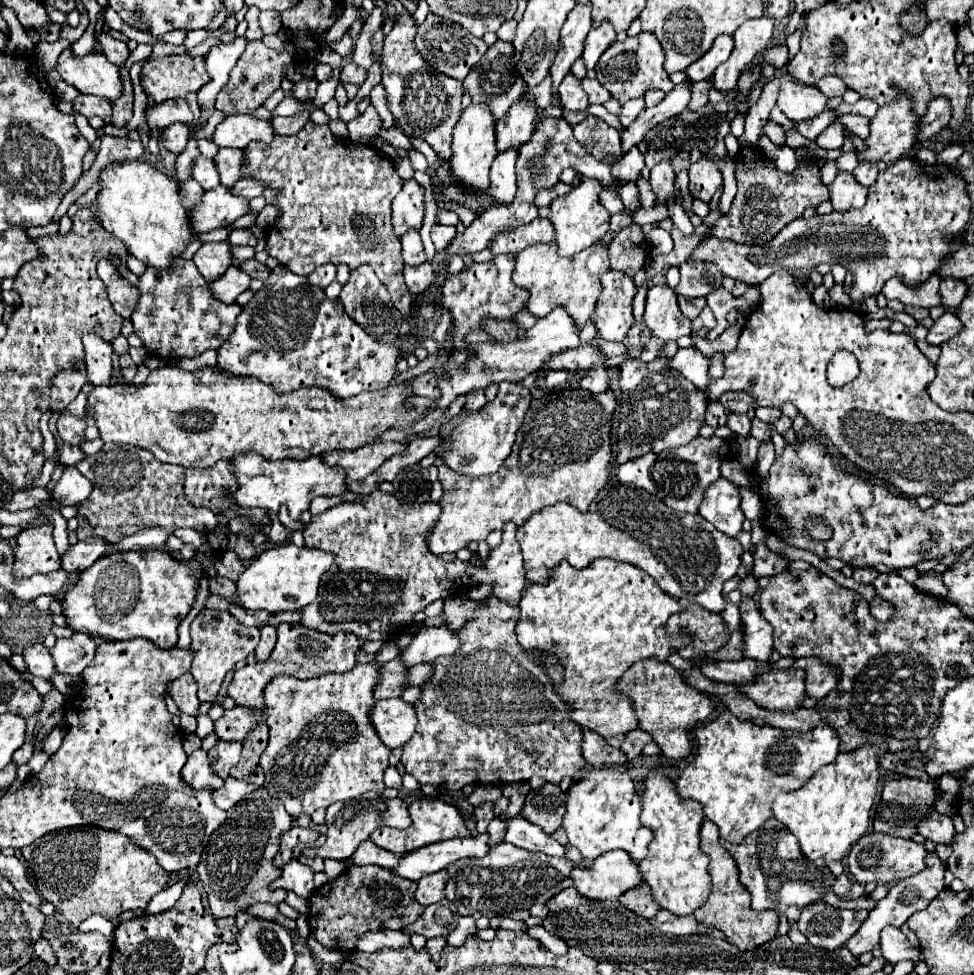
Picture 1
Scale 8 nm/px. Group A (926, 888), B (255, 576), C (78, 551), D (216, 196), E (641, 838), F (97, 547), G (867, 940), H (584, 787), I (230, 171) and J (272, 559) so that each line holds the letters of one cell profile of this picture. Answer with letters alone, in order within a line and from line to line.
A G
B J
C F
D
E H
I

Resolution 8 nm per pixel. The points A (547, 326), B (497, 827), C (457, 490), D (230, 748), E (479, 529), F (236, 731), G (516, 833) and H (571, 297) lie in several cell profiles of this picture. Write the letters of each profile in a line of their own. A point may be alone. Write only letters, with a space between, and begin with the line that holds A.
A
B
C E
D
F
G
H

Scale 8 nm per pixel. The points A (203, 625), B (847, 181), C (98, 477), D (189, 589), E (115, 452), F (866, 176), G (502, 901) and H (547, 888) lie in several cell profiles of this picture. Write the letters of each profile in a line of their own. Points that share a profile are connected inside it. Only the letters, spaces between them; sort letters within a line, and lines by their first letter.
A
B
C E
D
F
G H

